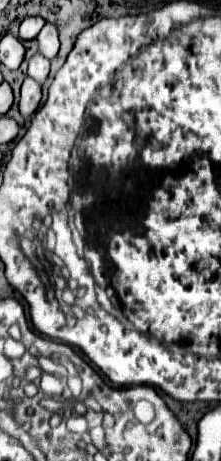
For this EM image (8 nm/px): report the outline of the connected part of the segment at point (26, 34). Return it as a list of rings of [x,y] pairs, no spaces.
[[[27,17],[27,19],[23,19],[23,23],[19,27],[19,39],[21,41],[35,39],[37,33],[43,29],[43,25],[45,25],[45,19],[41,19],[41,17]]]

